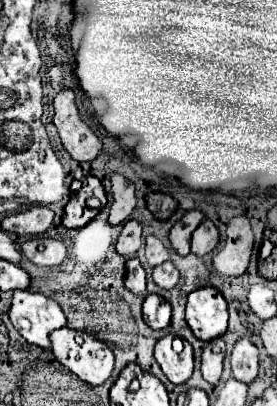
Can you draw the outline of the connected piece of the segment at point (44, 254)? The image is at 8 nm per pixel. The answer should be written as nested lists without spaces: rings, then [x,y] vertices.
[[[44,236],[26,240],[20,248],[22,248],[22,254],[36,266],[58,266],[66,258],[64,242],[44,238]]]

